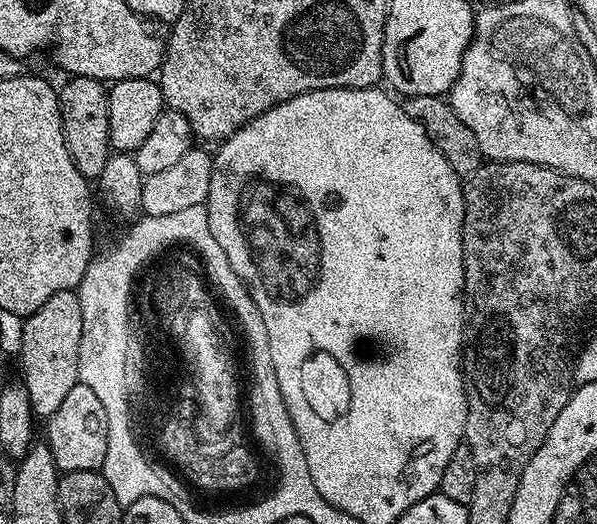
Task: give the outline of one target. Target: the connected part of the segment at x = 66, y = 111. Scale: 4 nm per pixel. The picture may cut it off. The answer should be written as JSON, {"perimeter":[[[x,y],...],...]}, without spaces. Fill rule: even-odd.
{"perimeter":[[[75,75],[66,80],[65,84],[60,84],[57,92],[63,121],[63,137],[67,141],[71,161],[75,161],[75,169],[79,169],[85,179],[97,181],[111,154],[107,125],[109,92],[100,79]]]}

